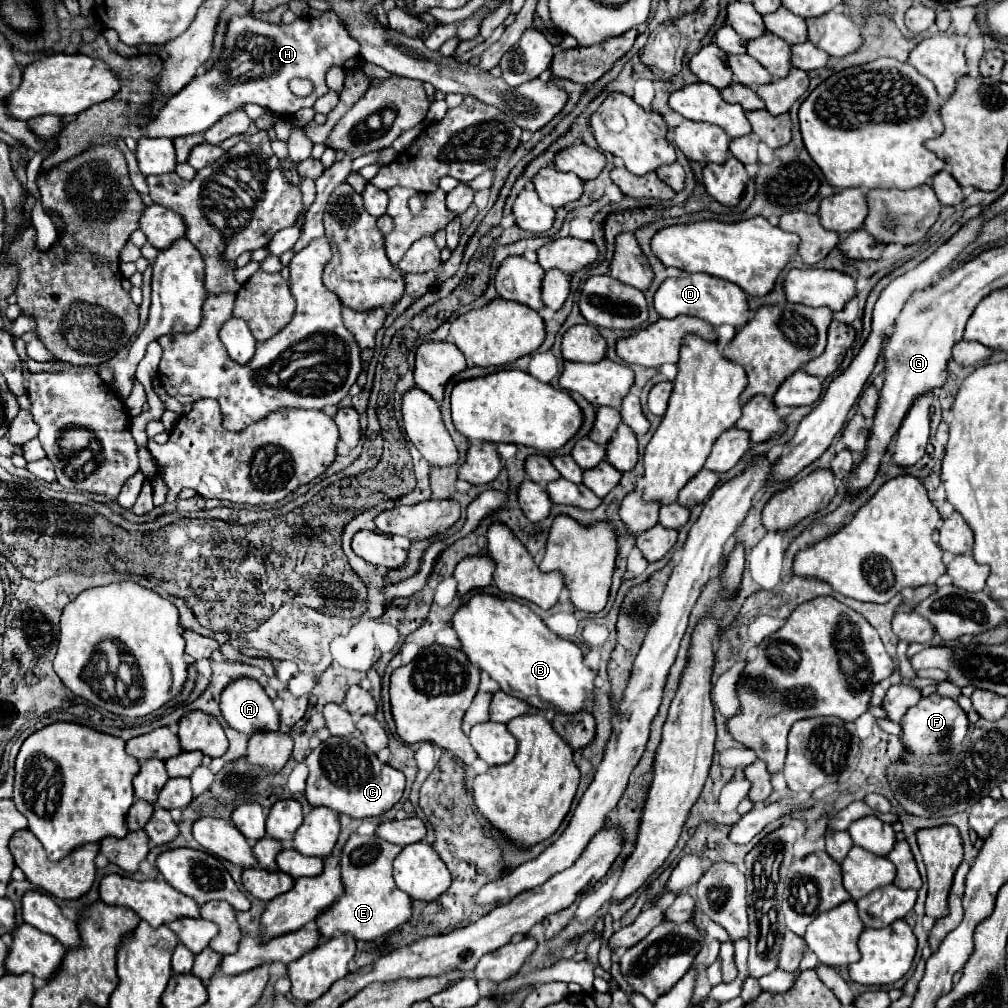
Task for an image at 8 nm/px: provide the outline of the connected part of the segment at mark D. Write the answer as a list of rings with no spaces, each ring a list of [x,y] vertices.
[[[680,273],[678,277],[664,279],[654,295],[654,309],[658,311],[660,317],[666,317],[666,319],[672,319],[678,315],[692,315],[708,321],[714,327],[722,323],[740,327],[748,321],[748,313],[750,313],[746,293],[740,291],[738,285],[732,285],[708,273]]]

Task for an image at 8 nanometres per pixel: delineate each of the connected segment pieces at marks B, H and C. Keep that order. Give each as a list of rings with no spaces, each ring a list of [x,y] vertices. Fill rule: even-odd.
[[[484,591],[474,593],[470,601],[456,609],[452,617],[452,629],[456,631],[462,651],[468,655],[468,661],[486,671],[504,693],[514,695],[528,705],[560,713],[576,713],[584,709],[586,693],[594,691],[594,675],[582,661],[582,649],[576,643],[554,635],[538,615],[534,615],[524,603],[516,599],[502,599]]]
[[[324,11],[320,17],[300,17],[292,25],[270,25],[256,17],[232,17],[228,23],[224,53],[214,63],[214,67],[204,75],[194,77],[180,93],[172,95],[162,107],[162,111],[156,117],[152,117],[144,127],[140,127],[140,131],[144,137],[170,139],[204,133],[220,117],[240,109],[244,103],[256,103],[264,109],[290,117],[302,107],[312,107],[314,101],[328,91],[324,75],[332,65],[344,65],[346,59],[358,55],[360,45],[346,33],[342,21],[336,19],[336,13],[332,11]],[[238,41],[256,41],[256,47],[250,51],[248,57],[248,67],[238,69],[244,71],[244,79],[232,77],[228,69],[228,53],[236,53]],[[296,77],[308,79],[314,85],[308,97],[298,97],[290,91],[288,83]]]
[[[330,737],[320,743],[306,757],[308,781],[306,799],[312,807],[324,805],[336,813],[350,817],[376,817],[394,807],[404,793],[404,775],[382,763],[368,747],[356,737]]]

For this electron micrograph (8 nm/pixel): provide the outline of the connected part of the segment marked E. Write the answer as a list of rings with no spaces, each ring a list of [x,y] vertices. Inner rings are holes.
[[[358,833],[350,835],[340,857],[342,883],[346,893],[338,903],[334,903],[316,919],[318,931],[324,939],[332,937],[332,931],[340,931],[352,935],[354,939],[374,941],[410,919],[412,899],[396,887],[392,875],[392,861],[400,853],[400,849],[402,849],[400,845],[392,845],[374,835],[372,837],[360,837]]]

